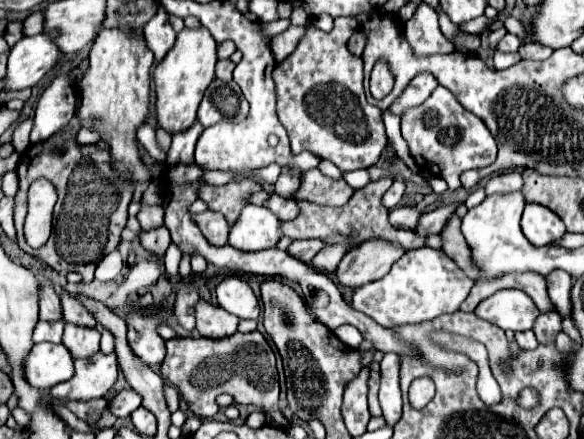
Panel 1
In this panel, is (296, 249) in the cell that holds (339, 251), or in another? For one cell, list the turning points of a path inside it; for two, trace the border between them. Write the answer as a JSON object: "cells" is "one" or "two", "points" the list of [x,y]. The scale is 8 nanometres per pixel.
{"cells":"two","points":[[307,263],[310,262],[319,253],[319,250],[321,250],[321,248],[324,248],[326,245]]}

